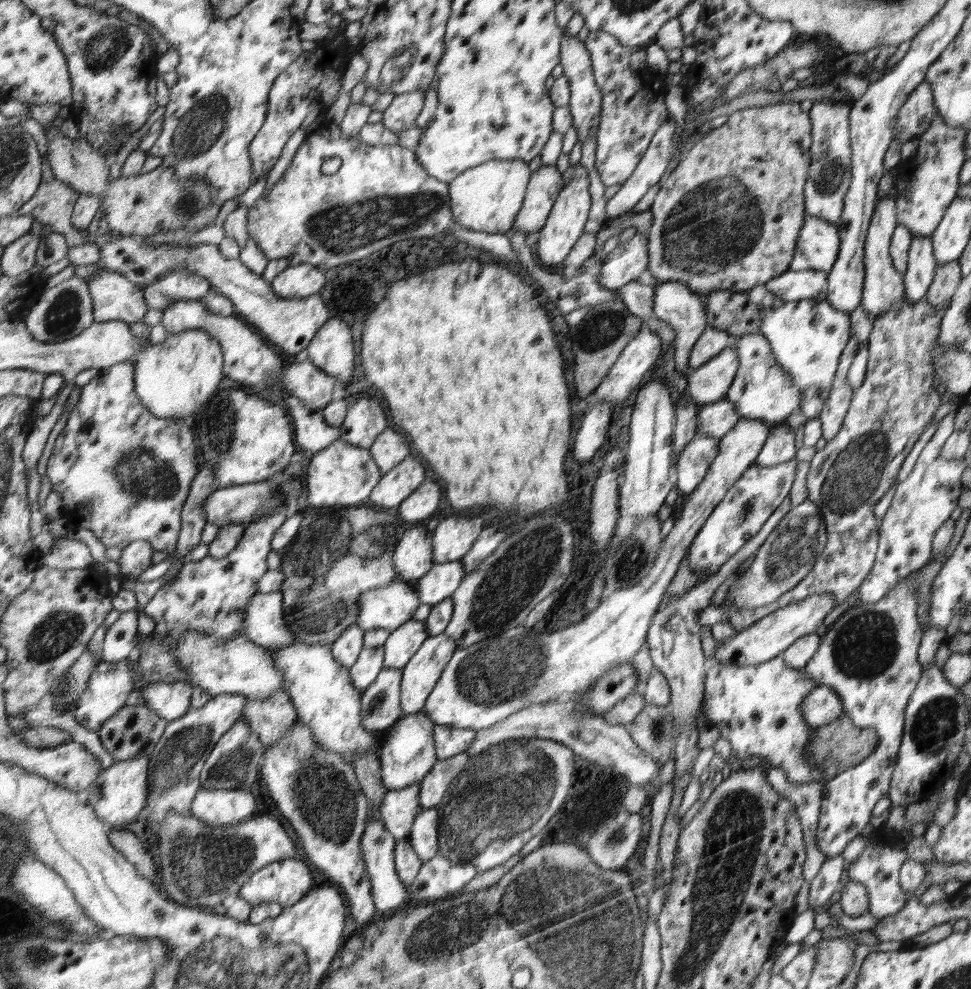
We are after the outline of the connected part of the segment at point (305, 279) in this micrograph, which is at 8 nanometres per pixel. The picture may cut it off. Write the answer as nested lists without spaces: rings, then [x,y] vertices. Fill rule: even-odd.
[[[299,264],[283,270],[271,282],[276,294],[283,298],[306,298],[326,284],[324,272],[311,264]]]

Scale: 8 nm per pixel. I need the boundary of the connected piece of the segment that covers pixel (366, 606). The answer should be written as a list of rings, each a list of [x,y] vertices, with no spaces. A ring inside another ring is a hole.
[[[400,581],[368,591],[359,599],[360,613],[356,625],[366,630],[390,632],[411,621],[420,606],[415,583]]]

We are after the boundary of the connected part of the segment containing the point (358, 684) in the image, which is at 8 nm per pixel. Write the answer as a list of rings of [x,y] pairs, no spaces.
[[[381,647],[374,648],[374,650],[363,649],[356,664],[349,668],[355,687],[361,691],[370,688],[375,678],[386,668],[385,659],[386,652]]]

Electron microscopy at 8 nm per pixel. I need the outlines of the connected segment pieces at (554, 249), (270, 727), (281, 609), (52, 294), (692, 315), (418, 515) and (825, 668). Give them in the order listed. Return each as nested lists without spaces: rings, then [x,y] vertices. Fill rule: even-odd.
[[[578,164],[569,166],[563,174],[563,190],[556,199],[555,205],[551,208],[551,214],[546,224],[537,234],[538,243],[536,254],[544,268],[562,264],[578,238],[584,233],[585,224],[591,207],[591,196],[589,193],[588,172],[584,166]]]
[[[277,690],[270,698],[250,700],[245,696],[243,719],[248,721],[251,730],[259,735],[263,747],[270,748],[275,742],[292,731],[298,718],[295,703],[286,691]]]
[[[283,591],[270,592],[264,595],[257,593],[252,601],[247,606],[247,619],[244,622],[244,636],[255,642],[257,646],[262,646],[266,649],[282,649],[284,647],[296,644],[286,624],[284,624],[285,616],[285,594]]]
[[[76,275],[56,288],[48,289],[36,306],[25,318],[26,328],[36,340],[45,343],[58,343],[80,336],[87,328],[94,325],[95,298],[92,296],[91,284],[85,278]]]
[[[670,281],[657,285],[654,302],[650,317],[662,319],[675,330],[675,341],[673,343],[676,370],[687,377],[692,371],[688,366],[689,352],[708,327],[705,310],[702,307],[702,303],[700,303],[699,294],[686,286],[686,283]]]
[[[424,482],[422,486],[418,486],[406,500],[399,505],[400,516],[408,522],[414,520],[422,520],[426,516],[430,516],[436,506],[440,502],[440,488],[434,482]]]
[[[913,574],[908,576],[908,580],[903,580],[887,595],[887,597],[882,598],[879,602],[874,604],[857,604],[850,608],[848,611],[844,612],[836,622],[834,622],[827,630],[825,636],[821,638],[819,642],[819,647],[817,648],[818,652],[815,653],[815,656],[807,663],[807,666],[804,667],[804,674],[808,675],[808,678],[814,679],[818,684],[824,686],[831,686],[842,699],[843,703],[843,714],[849,716],[851,721],[857,728],[860,727],[870,727],[875,730],[874,734],[878,736],[878,745],[872,745],[874,753],[867,757],[866,760],[858,762],[858,764],[851,766],[850,769],[844,770],[843,773],[838,774],[834,779],[831,779],[827,786],[824,787],[822,794],[822,802],[820,809],[819,821],[817,822],[817,831],[815,834],[817,847],[827,856],[827,858],[835,857],[836,855],[841,855],[843,850],[847,848],[847,845],[851,841],[854,841],[856,837],[859,836],[860,831],[870,822],[872,818],[872,811],[875,807],[876,802],[880,800],[883,796],[888,794],[888,791],[891,789],[891,778],[894,774],[894,768],[899,762],[899,749],[902,742],[902,734],[904,734],[904,722],[905,722],[905,710],[908,706],[909,698],[914,692],[916,685],[918,684],[919,678],[923,674],[924,667],[919,662],[919,646],[922,644],[922,638],[924,636],[923,626],[919,622],[919,596],[916,595],[916,585],[910,583],[909,578],[913,577]]]

